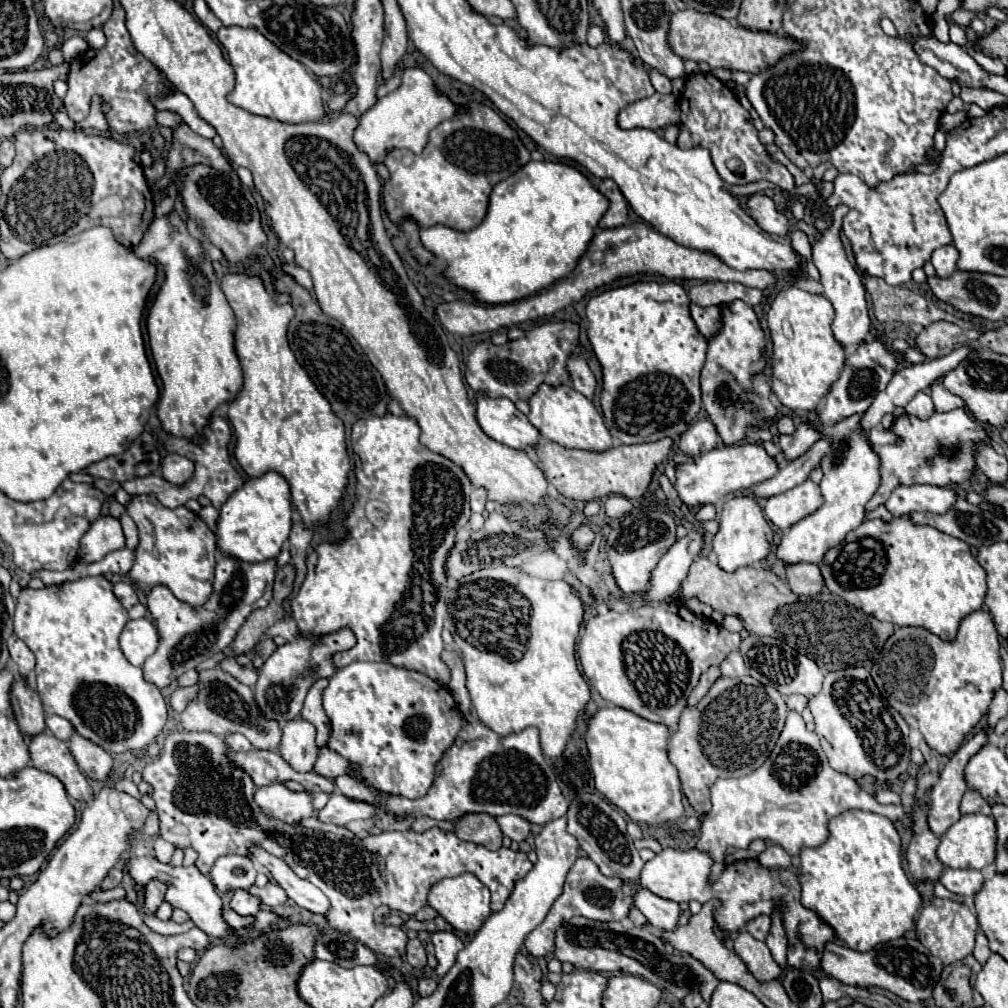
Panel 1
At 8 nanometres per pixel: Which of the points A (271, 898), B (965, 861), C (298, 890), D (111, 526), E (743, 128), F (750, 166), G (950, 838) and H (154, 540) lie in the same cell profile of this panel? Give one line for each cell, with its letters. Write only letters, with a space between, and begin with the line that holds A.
A
B G
C
D
E F
H

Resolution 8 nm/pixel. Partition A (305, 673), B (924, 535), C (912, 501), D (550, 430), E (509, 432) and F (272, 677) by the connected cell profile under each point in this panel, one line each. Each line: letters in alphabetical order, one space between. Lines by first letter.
A F
B
C
D
E

